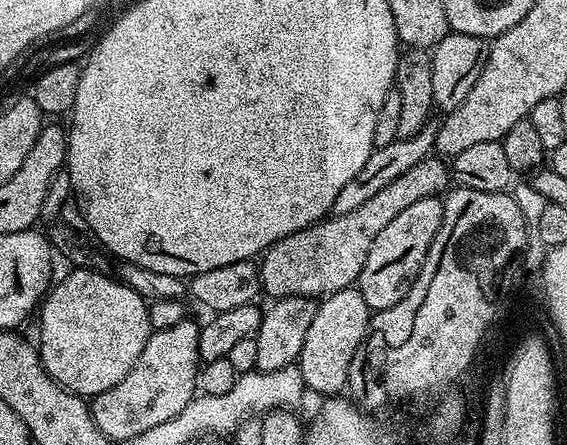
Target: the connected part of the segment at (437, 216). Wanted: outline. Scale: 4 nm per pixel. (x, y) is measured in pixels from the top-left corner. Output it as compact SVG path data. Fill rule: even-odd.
M440 197L418 199L401 211L391 223L386 223L366 255L366 267L362 267L358 288L362 299L366 299L369 310L375 311L394 307L410 291L414 279L422 271L422 263L434 243L434 237L442 227L444 202Z

